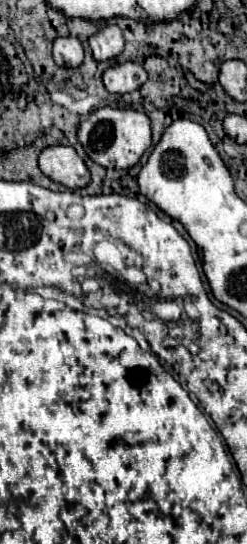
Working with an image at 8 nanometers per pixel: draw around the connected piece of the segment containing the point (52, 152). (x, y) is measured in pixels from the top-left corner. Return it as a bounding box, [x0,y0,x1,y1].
[39,145,91,189]

